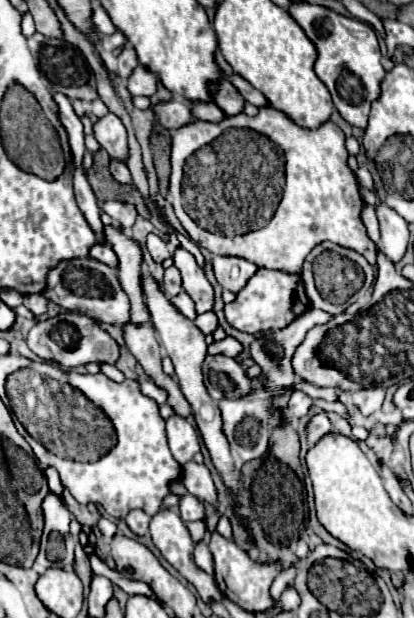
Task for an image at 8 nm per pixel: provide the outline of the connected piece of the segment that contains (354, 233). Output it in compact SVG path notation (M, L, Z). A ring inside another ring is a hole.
M271 106L259 108L257 116L247 114L235 114L225 116L221 122L189 122L189 126L181 126L181 130L173 130L171 136L171 184L169 184L169 202L187 230L187 234L205 250L219 254L219 256L239 256L245 258L259 268L271 268L281 270L289 274L301 274L301 266L305 256L323 240L331 240L339 246L353 248L355 252L363 254L371 266L375 266L377 258L377 244L367 236L365 226L361 222L361 210L363 210L363 198L359 194L359 184L355 174L351 172L347 164L347 148L345 148L345 134L341 128L333 122L325 122L315 130L307 130L291 122L283 112L273 110ZM227 128L251 128L255 132L265 134L273 142L279 144L285 152L285 190L281 196L281 202L277 204L277 210L273 218L259 230L251 230L245 234L237 234L233 238L219 236L213 232L207 232L199 228L183 210L181 204L181 180L183 180L183 164L185 160L199 150L201 146L213 142L217 136L221 136Z

